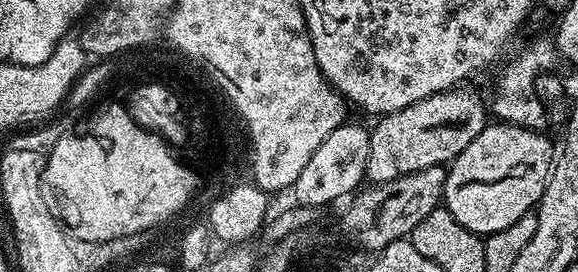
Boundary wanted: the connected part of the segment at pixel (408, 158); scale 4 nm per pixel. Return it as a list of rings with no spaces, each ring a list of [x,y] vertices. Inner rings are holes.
[[[460,84],[453,90],[442,90],[425,100],[417,100],[417,104],[409,104],[409,108],[401,108],[392,114],[382,115],[379,122],[370,131],[369,160],[367,161],[368,183],[388,182],[406,174],[417,172],[421,168],[450,164],[463,149],[473,141],[478,134],[489,124],[489,110],[483,107],[479,94],[470,90],[470,85]]]

